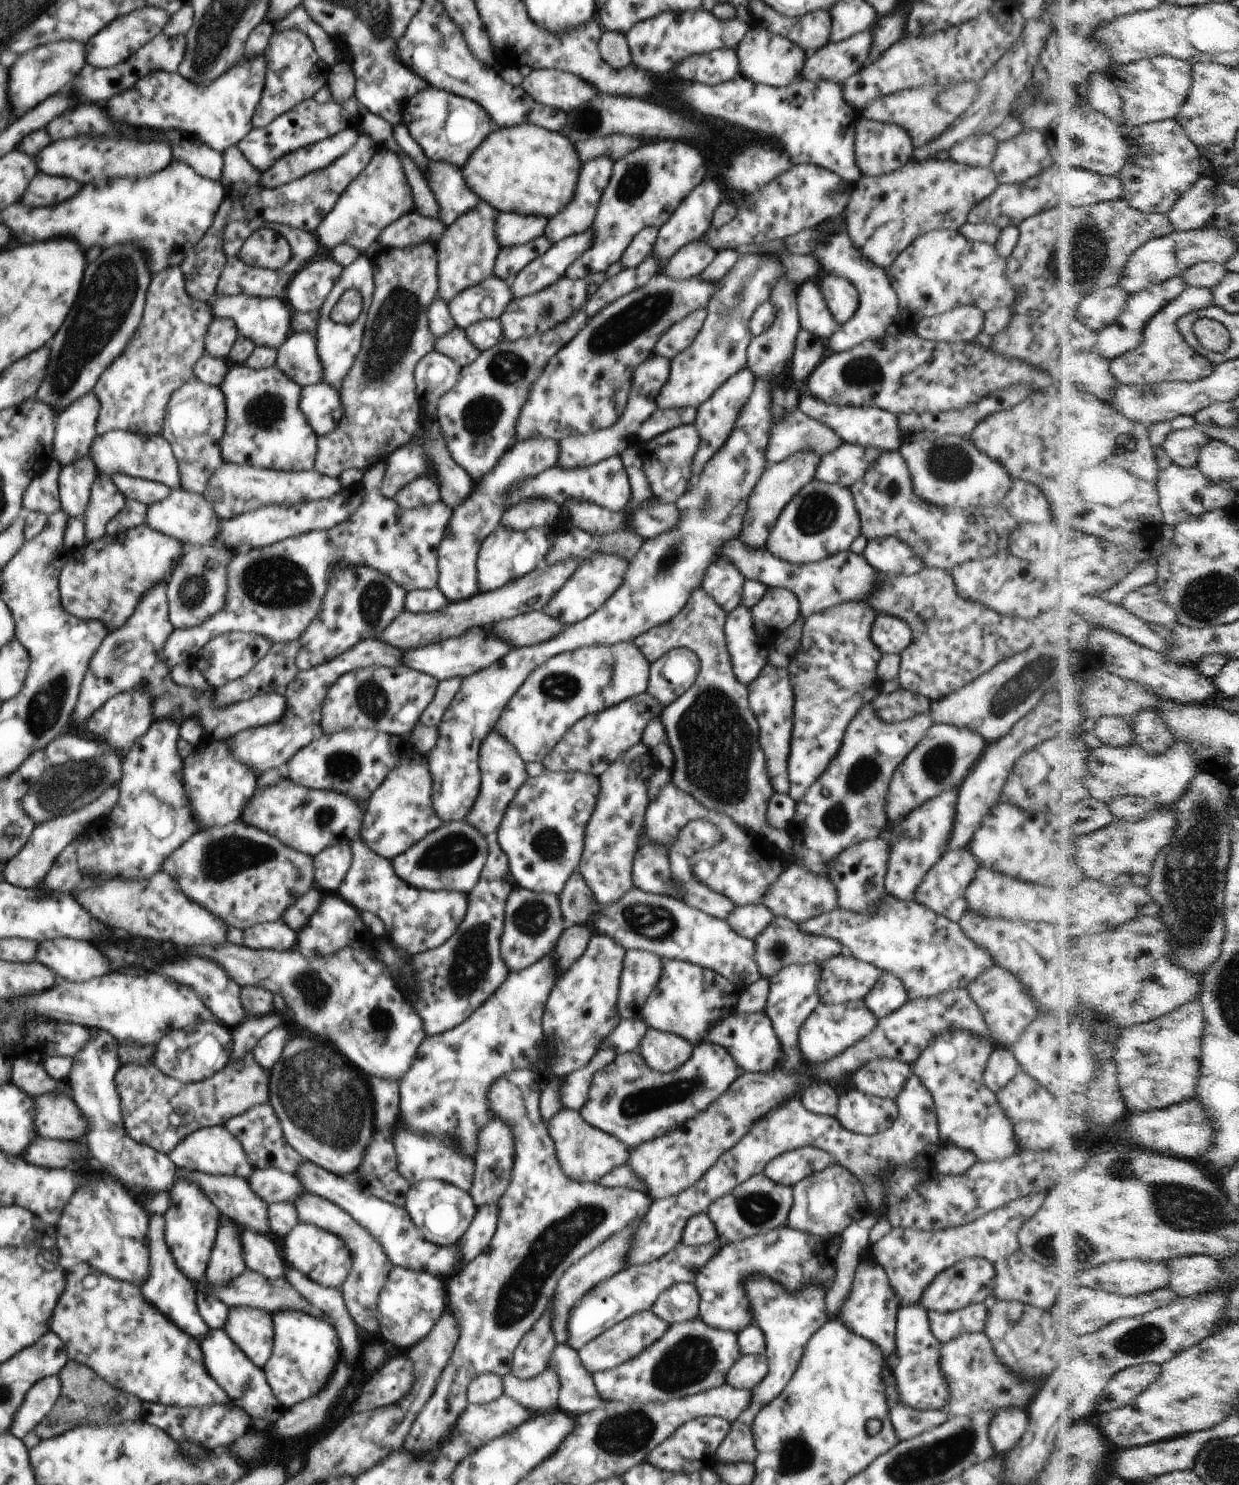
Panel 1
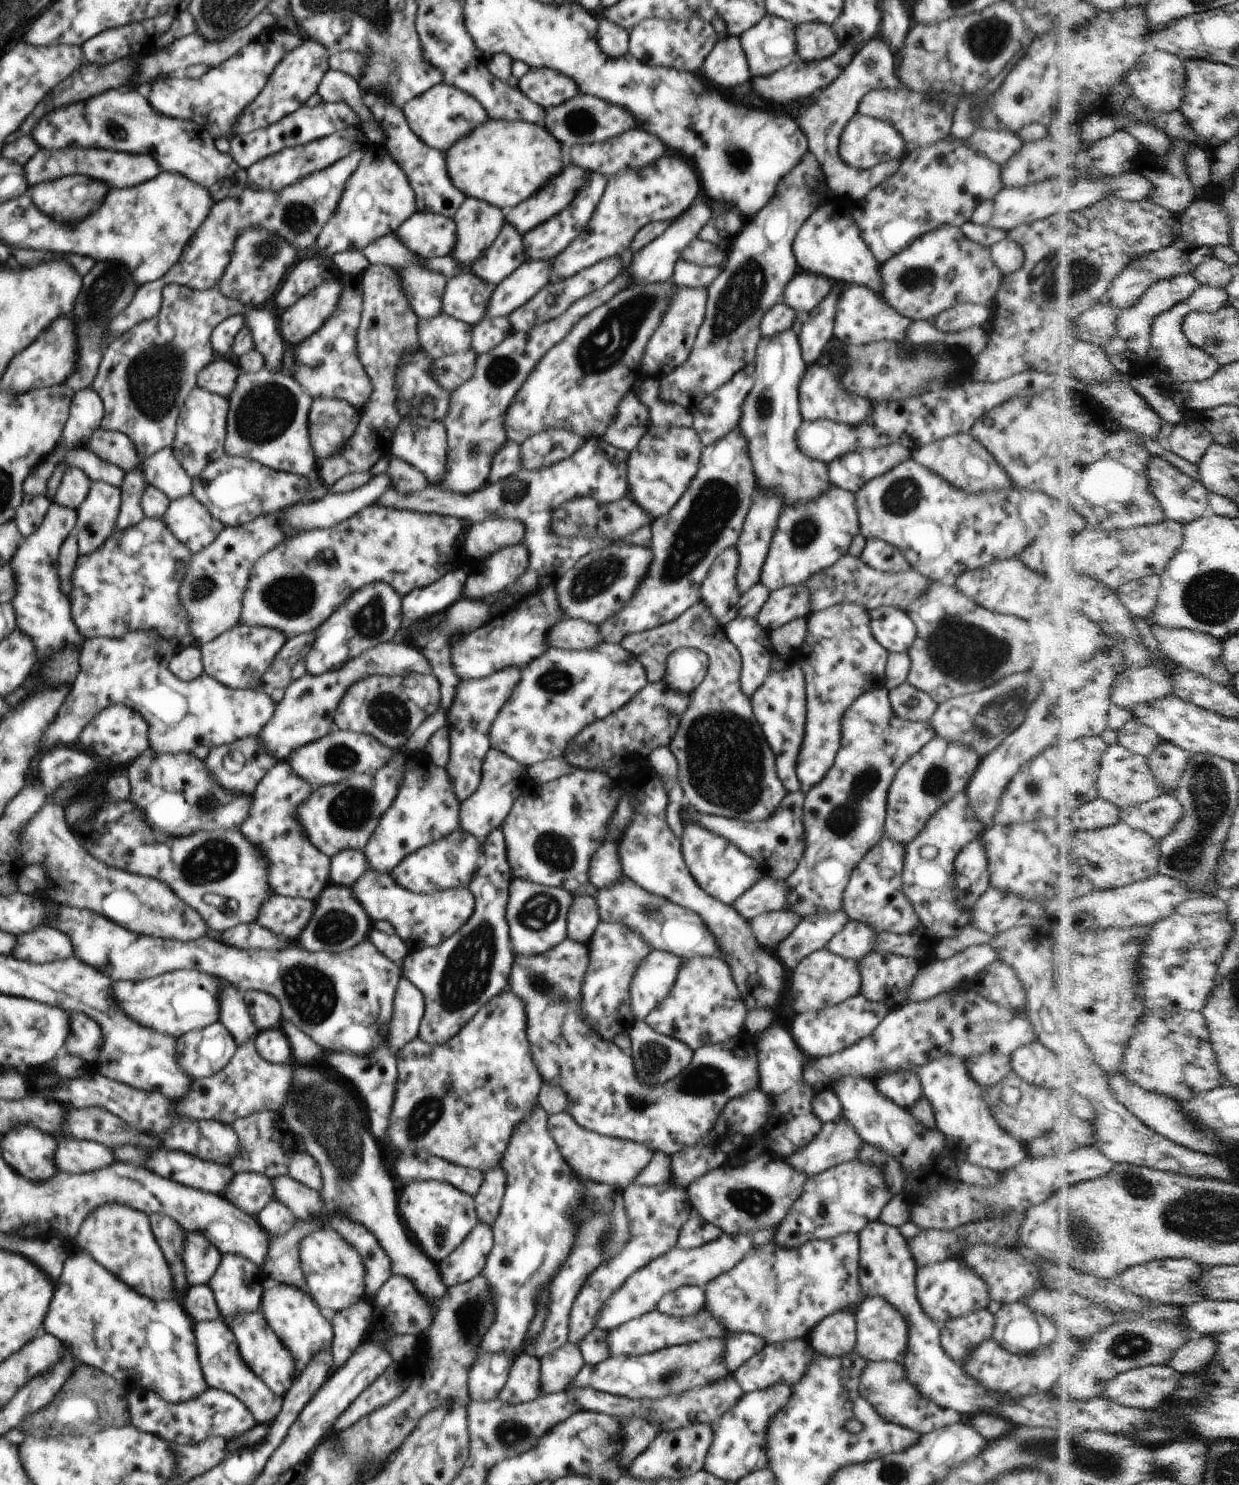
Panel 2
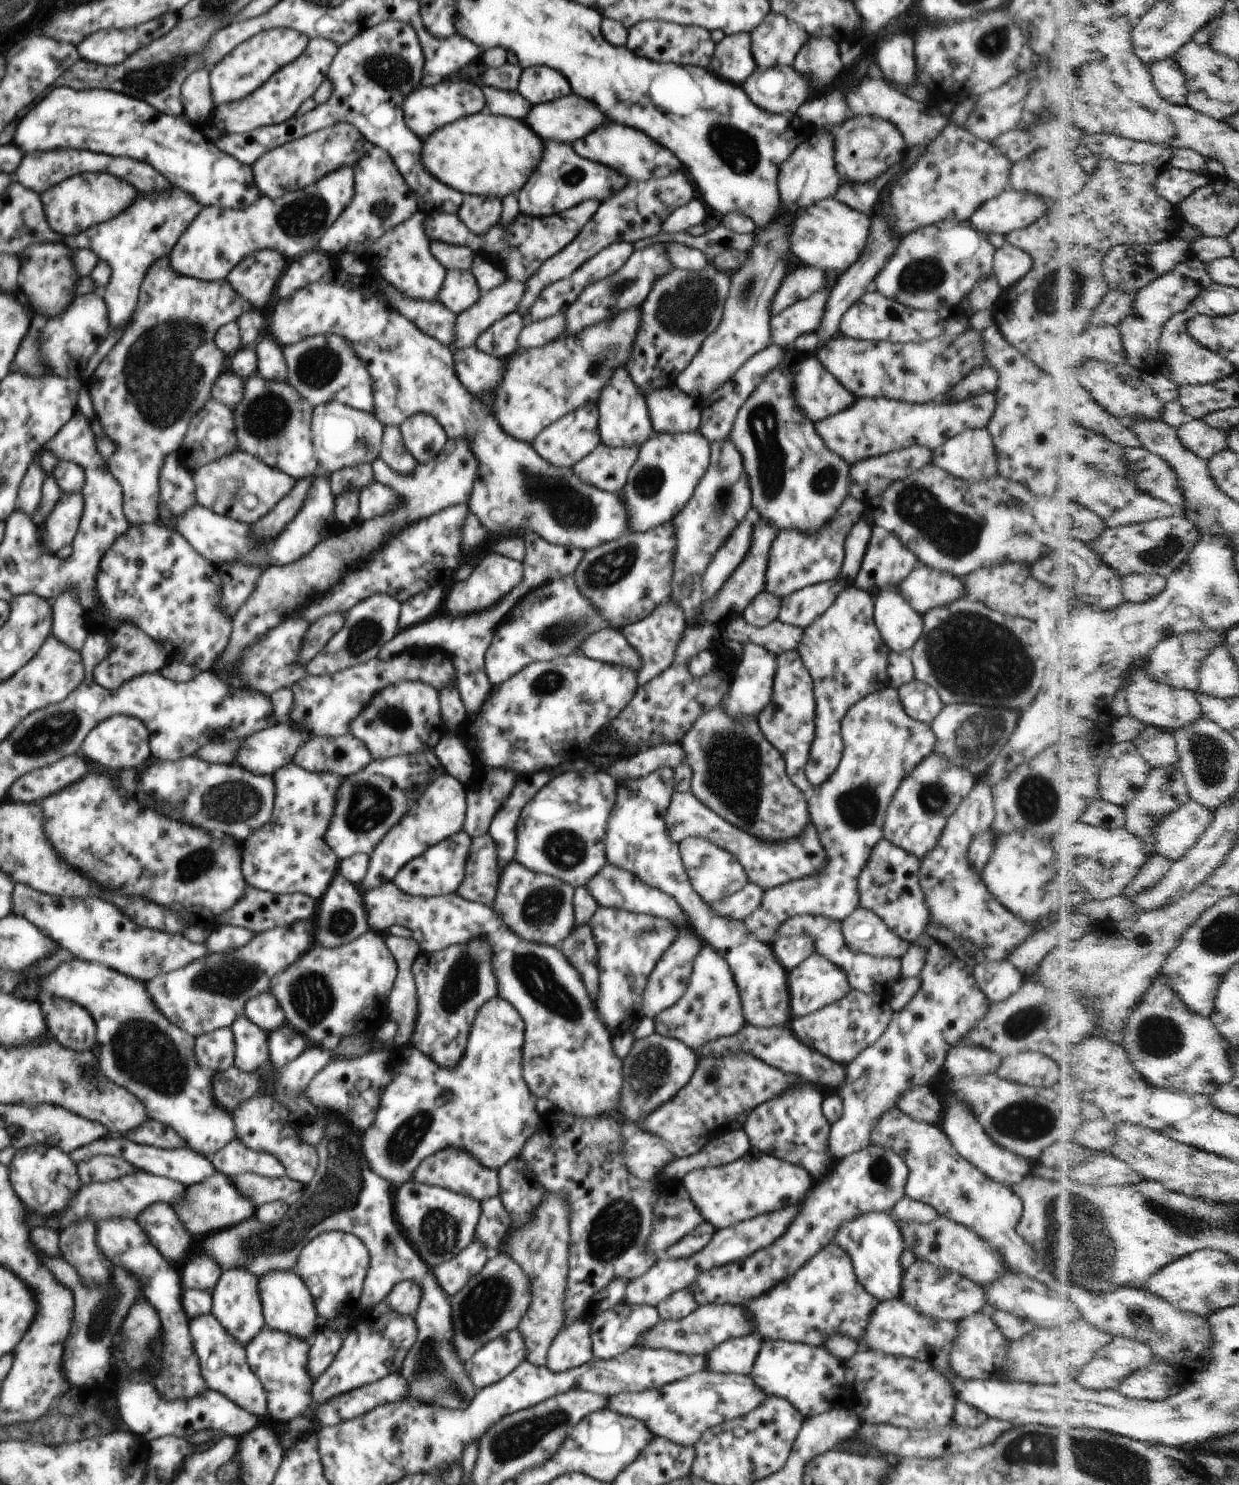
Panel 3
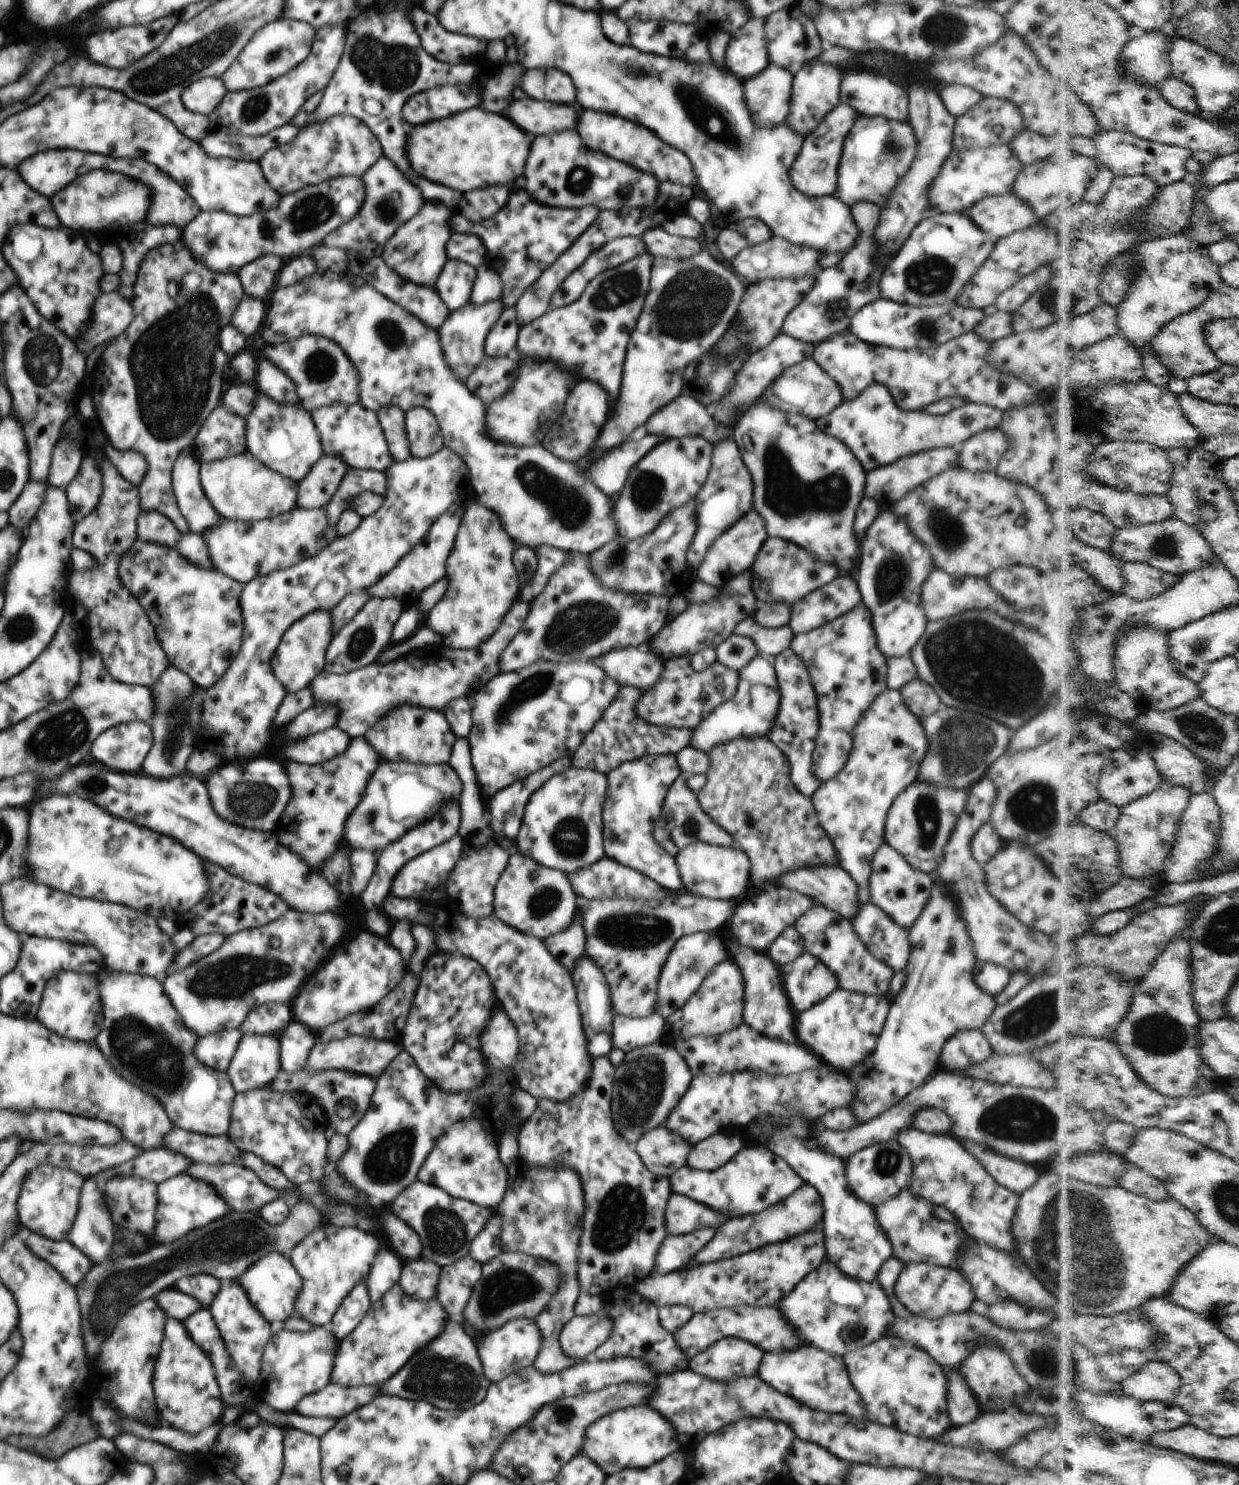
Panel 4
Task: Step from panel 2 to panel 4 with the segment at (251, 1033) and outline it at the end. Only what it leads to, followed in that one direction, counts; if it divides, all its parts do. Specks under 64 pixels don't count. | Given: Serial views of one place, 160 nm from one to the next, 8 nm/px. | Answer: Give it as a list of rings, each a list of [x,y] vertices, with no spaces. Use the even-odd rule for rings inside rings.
[[[245,1034],[240,1039],[238,1048],[227,1068],[227,1075],[236,1093],[252,1089],[264,1089],[278,1076],[281,1076],[280,1043],[279,1037],[273,1035]]]

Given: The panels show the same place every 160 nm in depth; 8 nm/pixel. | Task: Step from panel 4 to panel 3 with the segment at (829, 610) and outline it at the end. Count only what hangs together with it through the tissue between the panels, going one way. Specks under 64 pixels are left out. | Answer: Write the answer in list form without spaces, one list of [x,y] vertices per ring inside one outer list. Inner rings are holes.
[[[836,578],[797,590],[781,599],[777,619],[806,630],[833,605],[846,585],[841,578]]]

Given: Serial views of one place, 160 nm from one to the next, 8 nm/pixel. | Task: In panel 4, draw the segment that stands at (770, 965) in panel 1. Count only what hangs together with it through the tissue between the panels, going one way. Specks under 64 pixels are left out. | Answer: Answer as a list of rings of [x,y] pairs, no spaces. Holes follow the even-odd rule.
[[[872,903],[862,905],[852,922],[854,932],[871,953],[876,954],[895,974],[905,970],[911,953],[908,930]]]

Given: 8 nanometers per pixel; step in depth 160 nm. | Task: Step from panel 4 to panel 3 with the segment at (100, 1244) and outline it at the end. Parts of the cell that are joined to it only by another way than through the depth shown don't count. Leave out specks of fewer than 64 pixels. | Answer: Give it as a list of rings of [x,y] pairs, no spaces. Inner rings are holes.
[[[82,1219],[66,1226],[60,1234],[60,1250],[64,1260],[86,1280],[86,1286],[99,1287],[109,1283],[113,1264],[98,1246],[97,1224],[94,1221]]]

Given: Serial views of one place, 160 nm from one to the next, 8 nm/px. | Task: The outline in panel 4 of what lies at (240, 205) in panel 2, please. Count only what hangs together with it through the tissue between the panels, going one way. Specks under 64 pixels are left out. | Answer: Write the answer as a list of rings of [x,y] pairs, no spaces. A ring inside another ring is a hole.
[[[341,176],[314,186],[304,187],[292,194],[282,195],[278,208],[268,210],[266,214],[254,214],[250,218],[238,218],[238,216],[230,216],[230,214],[222,211],[208,212],[201,210],[197,217],[183,228],[182,239],[190,247],[194,258],[205,262],[207,267],[216,272],[232,271],[237,273],[242,266],[264,255],[276,254],[283,260],[288,260],[288,258],[292,260],[294,256],[298,256],[302,252],[309,252],[315,246],[323,244],[324,238],[341,224],[352,220],[358,214],[364,201],[364,181],[357,176]]]

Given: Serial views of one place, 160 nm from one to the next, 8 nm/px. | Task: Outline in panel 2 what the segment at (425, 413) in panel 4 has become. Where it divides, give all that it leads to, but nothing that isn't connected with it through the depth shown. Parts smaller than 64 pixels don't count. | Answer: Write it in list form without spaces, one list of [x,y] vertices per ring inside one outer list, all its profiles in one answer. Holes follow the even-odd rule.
[[[417,413],[404,417],[392,439],[391,455],[422,472],[429,484],[436,484],[442,478],[444,468],[448,468],[448,440],[443,422],[428,420]]]

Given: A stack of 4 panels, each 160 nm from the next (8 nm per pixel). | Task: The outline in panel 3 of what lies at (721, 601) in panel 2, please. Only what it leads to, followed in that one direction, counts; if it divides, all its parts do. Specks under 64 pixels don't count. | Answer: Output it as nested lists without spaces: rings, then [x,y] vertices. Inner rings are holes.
[[[743,520],[723,541],[722,546],[712,555],[701,578],[704,597],[711,599],[722,590],[724,582],[738,568],[747,555],[753,541],[753,524]]]

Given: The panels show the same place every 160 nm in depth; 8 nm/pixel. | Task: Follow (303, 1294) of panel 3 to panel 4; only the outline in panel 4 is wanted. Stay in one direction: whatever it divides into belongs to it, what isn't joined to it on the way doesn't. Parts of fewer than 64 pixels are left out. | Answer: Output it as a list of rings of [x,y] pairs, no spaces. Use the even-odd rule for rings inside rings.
[[[278,1251],[269,1252],[259,1258],[236,1279],[236,1282],[246,1291],[250,1302],[258,1312],[273,1327],[280,1327],[295,1312],[294,1305],[303,1283],[292,1261]]]

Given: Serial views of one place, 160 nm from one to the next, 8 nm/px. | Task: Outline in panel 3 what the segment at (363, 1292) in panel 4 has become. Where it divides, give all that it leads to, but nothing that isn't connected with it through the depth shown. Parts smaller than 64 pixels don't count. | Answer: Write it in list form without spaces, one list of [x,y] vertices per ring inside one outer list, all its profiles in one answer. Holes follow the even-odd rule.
[[[324,1326],[314,1334],[309,1350],[309,1366],[307,1367],[313,1382],[323,1373],[323,1370],[326,1370],[340,1350],[342,1343],[341,1334],[328,1326]]]

